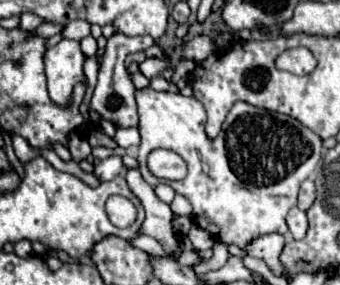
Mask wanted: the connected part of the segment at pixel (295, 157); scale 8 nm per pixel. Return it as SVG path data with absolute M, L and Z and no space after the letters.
M144 87L144 89L136 89L136 103L140 109L140 135L142 135L142 143L138 149L140 173L146 183L156 187L158 183L162 183L162 179L154 177L148 171L146 157L150 155L152 149L158 149L158 147L176 151L188 163L188 175L182 181L166 181L166 185L170 185L176 193L184 195L190 201L190 205L194 207L192 219L198 227L206 229L214 239L224 243L234 243L238 247L244 247L252 237L258 237L264 233L288 231L286 213L296 205L296 197L302 181L314 175L322 157L322 139L316 133L312 133L294 117L272 113L272 111L254 107L250 103L238 101L232 105L230 113L226 115L222 135L214 141L208 141L204 133L206 111L198 99L184 97L180 93L170 93L170 91L160 93L160 91L154 91L152 87Z

